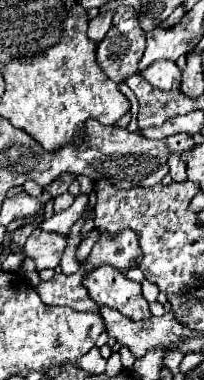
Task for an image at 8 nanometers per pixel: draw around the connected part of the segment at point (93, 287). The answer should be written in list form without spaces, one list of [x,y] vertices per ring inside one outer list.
[[[112,265],[88,269],[82,285],[86,287],[92,301],[96,301],[98,305],[108,305],[134,321],[150,319],[152,315],[148,309],[148,301],[142,297],[140,283],[130,281]]]

